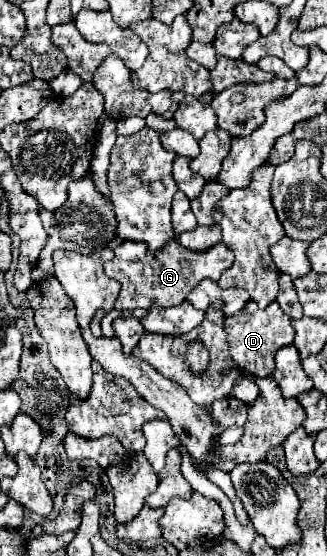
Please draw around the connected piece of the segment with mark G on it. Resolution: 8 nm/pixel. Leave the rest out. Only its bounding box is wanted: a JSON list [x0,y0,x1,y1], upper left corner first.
[105,241,233,309]

